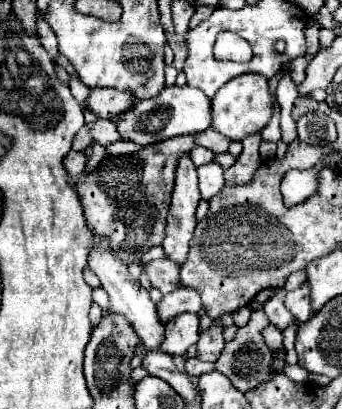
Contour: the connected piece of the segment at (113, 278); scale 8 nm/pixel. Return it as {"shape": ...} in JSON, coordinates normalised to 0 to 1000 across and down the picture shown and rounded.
{"shape":[[[269,570],[269,589],[263,589],[263,604],[257,604],[257,653],[263,653],[269,667],[287,672],[287,682],[298,687],[298,702],[322,721],[322,756],[304,760],[304,770],[316,770],[316,765],[351,765],[351,770],[363,770],[386,790],[386,800],[392,800],[398,819],[409,824],[409,834],[439,858],[468,858],[468,848],[480,839],[480,790],[462,775],[456,746],[444,741],[433,711],[404,687],[392,687],[380,677],[368,648],[339,623],[339,614],[322,599],[322,584],[316,579],[287,579],[287,575]]]}

